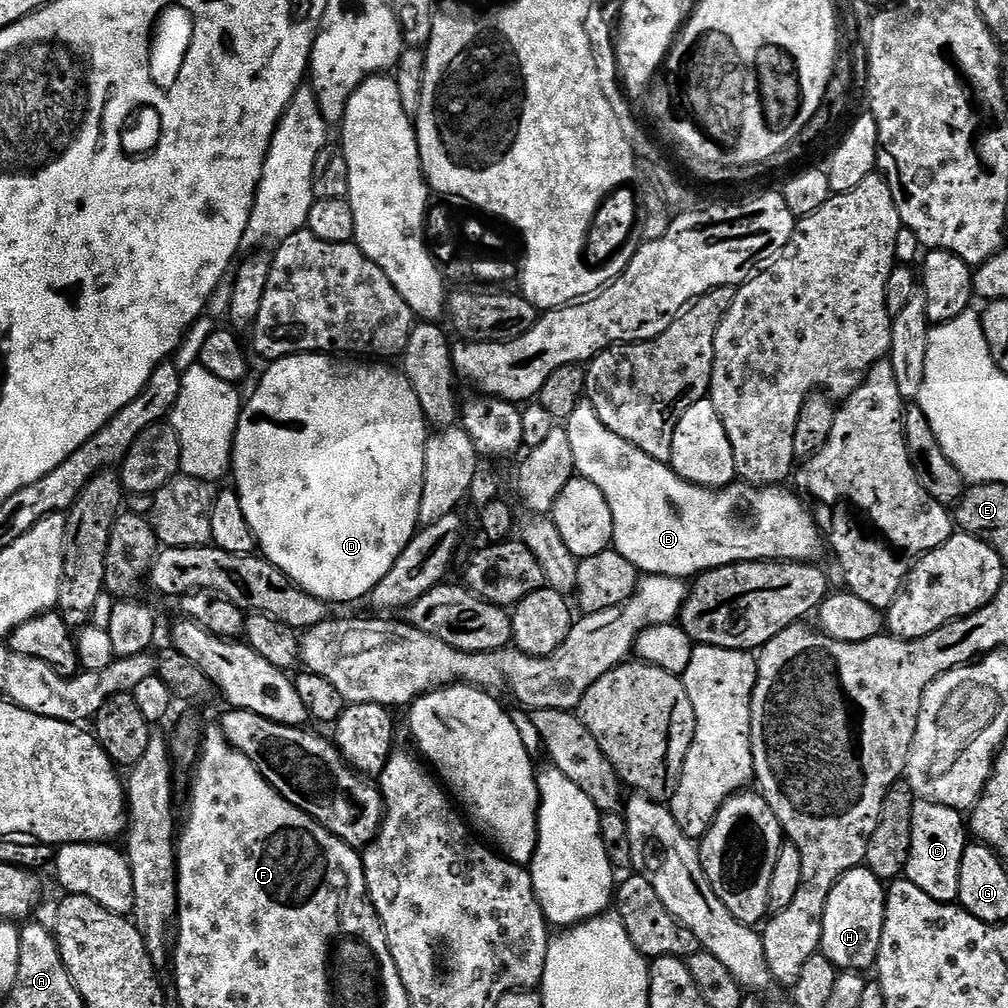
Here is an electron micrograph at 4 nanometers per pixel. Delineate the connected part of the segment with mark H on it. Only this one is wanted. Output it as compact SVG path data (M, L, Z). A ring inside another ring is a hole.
M851 868L838 878L830 898L826 902L826 914L822 914L822 942L820 952L834 962L838 970L867 973L878 958L878 946L882 942L882 926L886 918L888 893L885 881L879 880L867 868Z

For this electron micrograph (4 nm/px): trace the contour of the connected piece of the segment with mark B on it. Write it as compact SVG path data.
M587 398L574 406L574 414L570 414L566 427L579 479L594 482L610 506L614 518L612 548L640 574L696 578L712 568L747 560L794 560L798 564L811 564L821 559L824 548L826 552L821 529L820 532L816 529L807 506L795 496L797 493L787 492L787 487L733 482L724 488L703 488L686 482L668 464L650 458L650 454L642 454L642 450L618 438L618 434L606 430Z

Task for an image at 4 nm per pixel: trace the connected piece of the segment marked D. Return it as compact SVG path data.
M301 354L299 356L283 356L280 360L271 361L268 369L260 376L252 397L247 397L240 410L240 421L236 427L236 437L232 447L231 479L236 479L234 491L240 495L242 510L246 514L246 522L250 522L250 530L254 530L257 549L265 560L269 560L282 574L286 574L306 594L327 602L329 605L348 604L351 600L371 597L374 586L390 574L398 554L406 550L406 546L416 536L420 523L420 507L422 506L422 486L424 485L424 463L426 462L426 446L430 435L430 425L424 418L422 405L418 402L418 394L414 394L414 386L404 376L403 371L396 372L384 362L357 362L352 358L333 358L328 354Z

